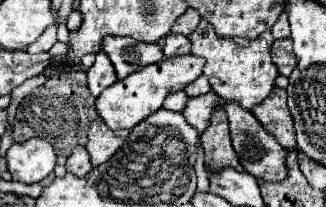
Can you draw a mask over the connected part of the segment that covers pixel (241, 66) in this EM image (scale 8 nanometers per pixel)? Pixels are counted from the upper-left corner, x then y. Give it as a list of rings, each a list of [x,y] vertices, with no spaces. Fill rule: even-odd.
[[[201,21],[195,27],[195,31],[189,35],[189,41],[191,41],[191,55],[207,59],[203,75],[209,79],[213,91],[225,101],[237,101],[239,105],[243,105],[243,109],[253,109],[275,87],[275,77],[279,73],[269,55],[269,49],[273,43],[273,37],[269,31],[253,41],[241,39],[241,37],[227,39],[227,37],[215,35],[213,27],[207,21]]]

